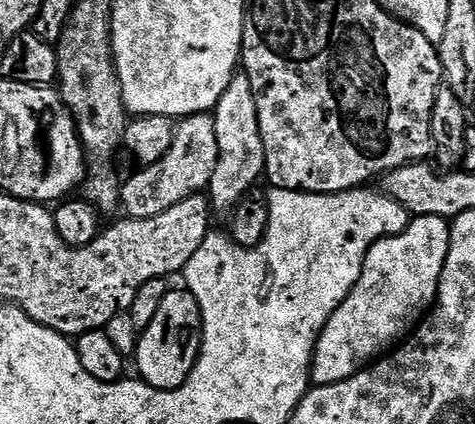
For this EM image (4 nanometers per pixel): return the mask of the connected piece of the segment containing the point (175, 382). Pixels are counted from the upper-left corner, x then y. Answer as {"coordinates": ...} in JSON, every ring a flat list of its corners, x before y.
{"coordinates":[[186,288,168,289,161,308,157,308,157,316,153,316,153,324,139,335,139,347,133,355,133,361,139,365,138,377,158,390,176,390,185,384,189,372,193,372,202,343,203,317,199,301]]}

